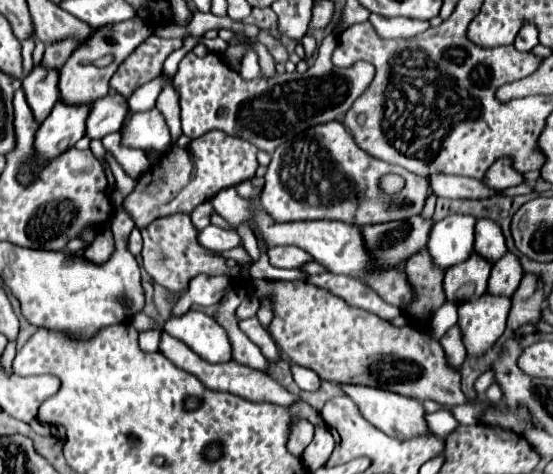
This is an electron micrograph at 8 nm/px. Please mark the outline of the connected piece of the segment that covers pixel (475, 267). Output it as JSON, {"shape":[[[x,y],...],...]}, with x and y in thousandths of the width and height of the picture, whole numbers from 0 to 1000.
{"shape":[[[854,534],[846,551],[814,563],[803,580],[803,618],[810,635],[821,635],[821,618],[843,618],[854,614],[857,622],[879,618],[879,593],[886,580],[886,555]]]}

